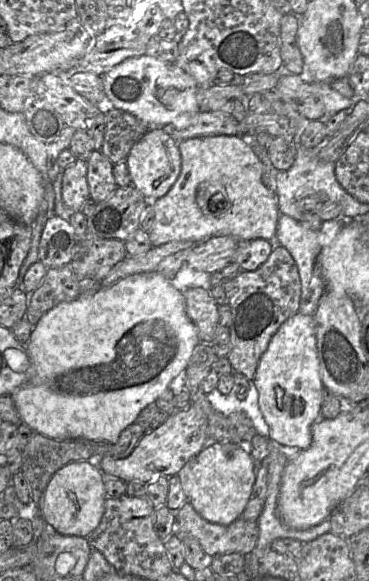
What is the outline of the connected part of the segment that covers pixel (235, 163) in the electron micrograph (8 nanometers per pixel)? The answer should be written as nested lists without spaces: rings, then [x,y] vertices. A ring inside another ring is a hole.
[[[218,134],[188,138],[178,141],[181,157],[180,173],[170,190],[153,201],[154,219],[148,231],[152,246],[159,246],[172,241],[202,242],[215,236],[232,236],[237,241],[257,238],[275,242],[277,224],[281,215],[275,193],[262,182],[264,166],[255,155],[251,146],[240,135]],[[203,181],[219,181],[225,188],[230,200],[229,210],[221,217],[205,215],[196,203],[196,189]]]

